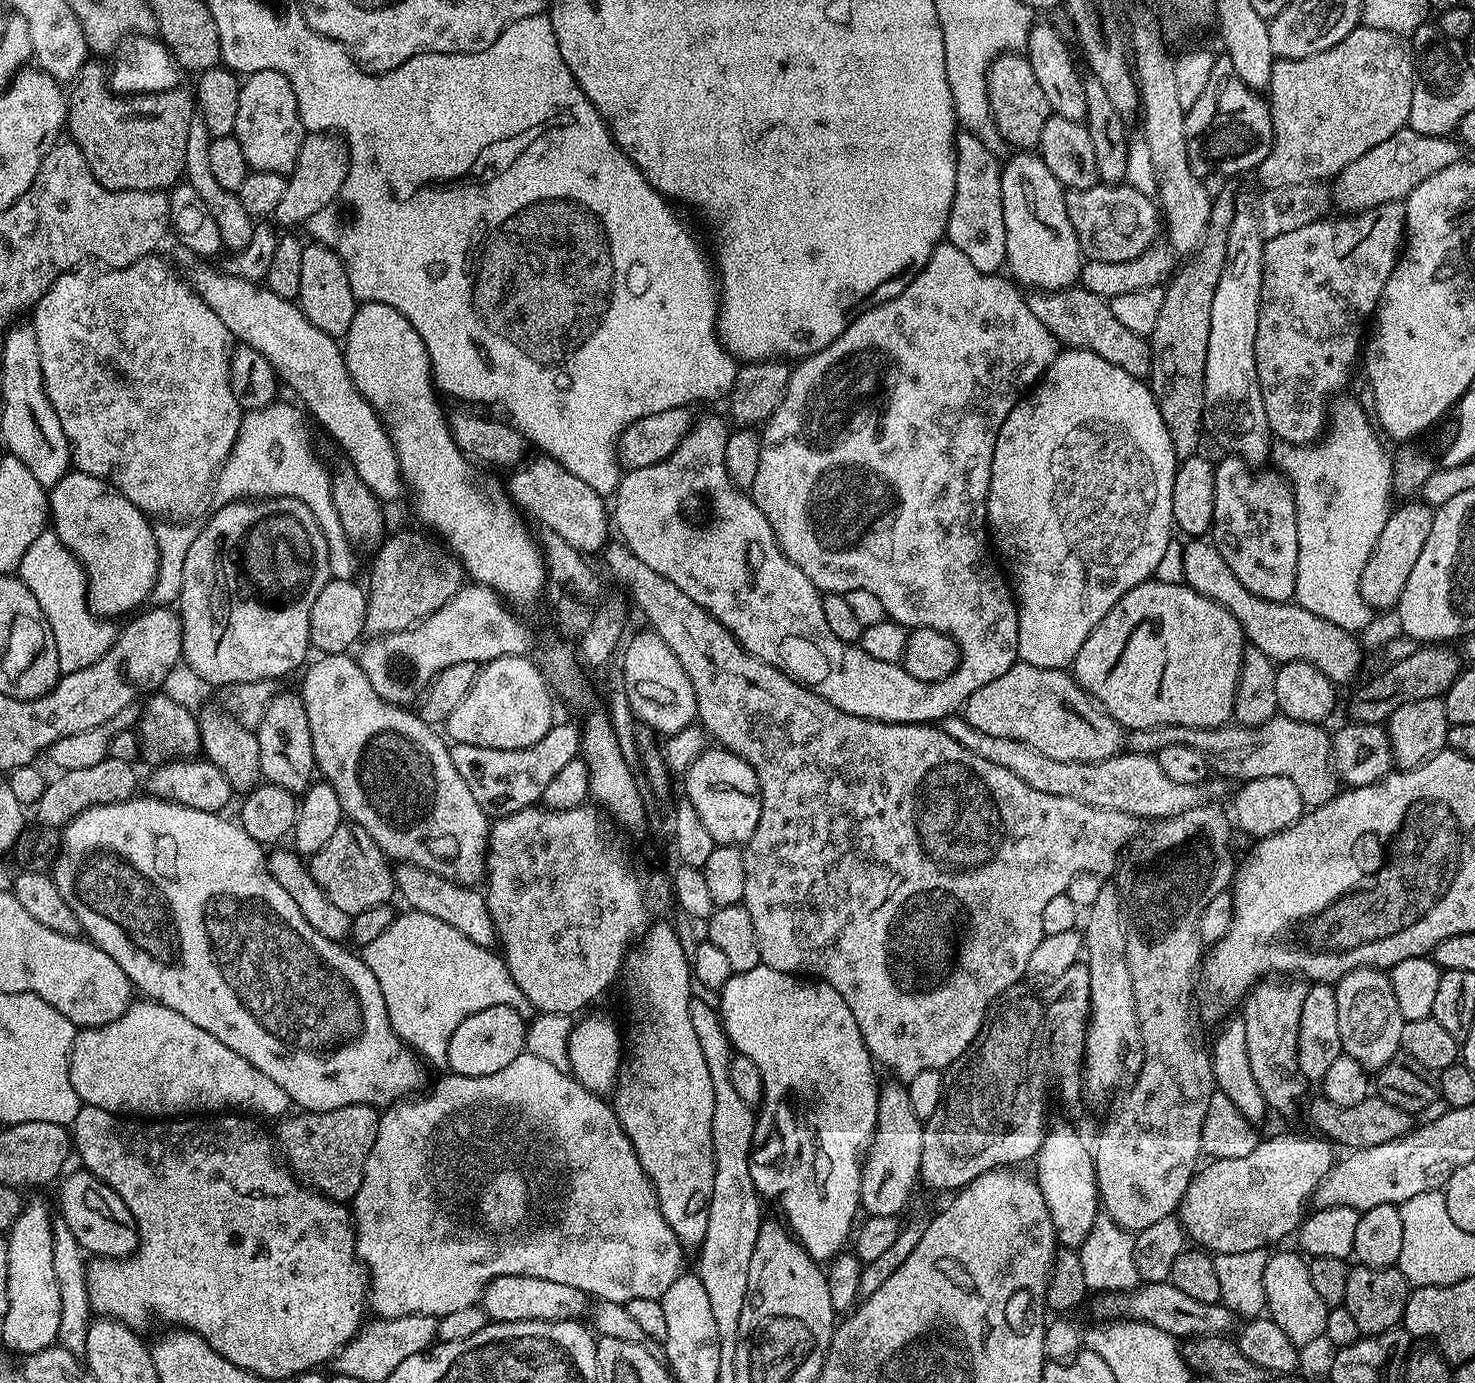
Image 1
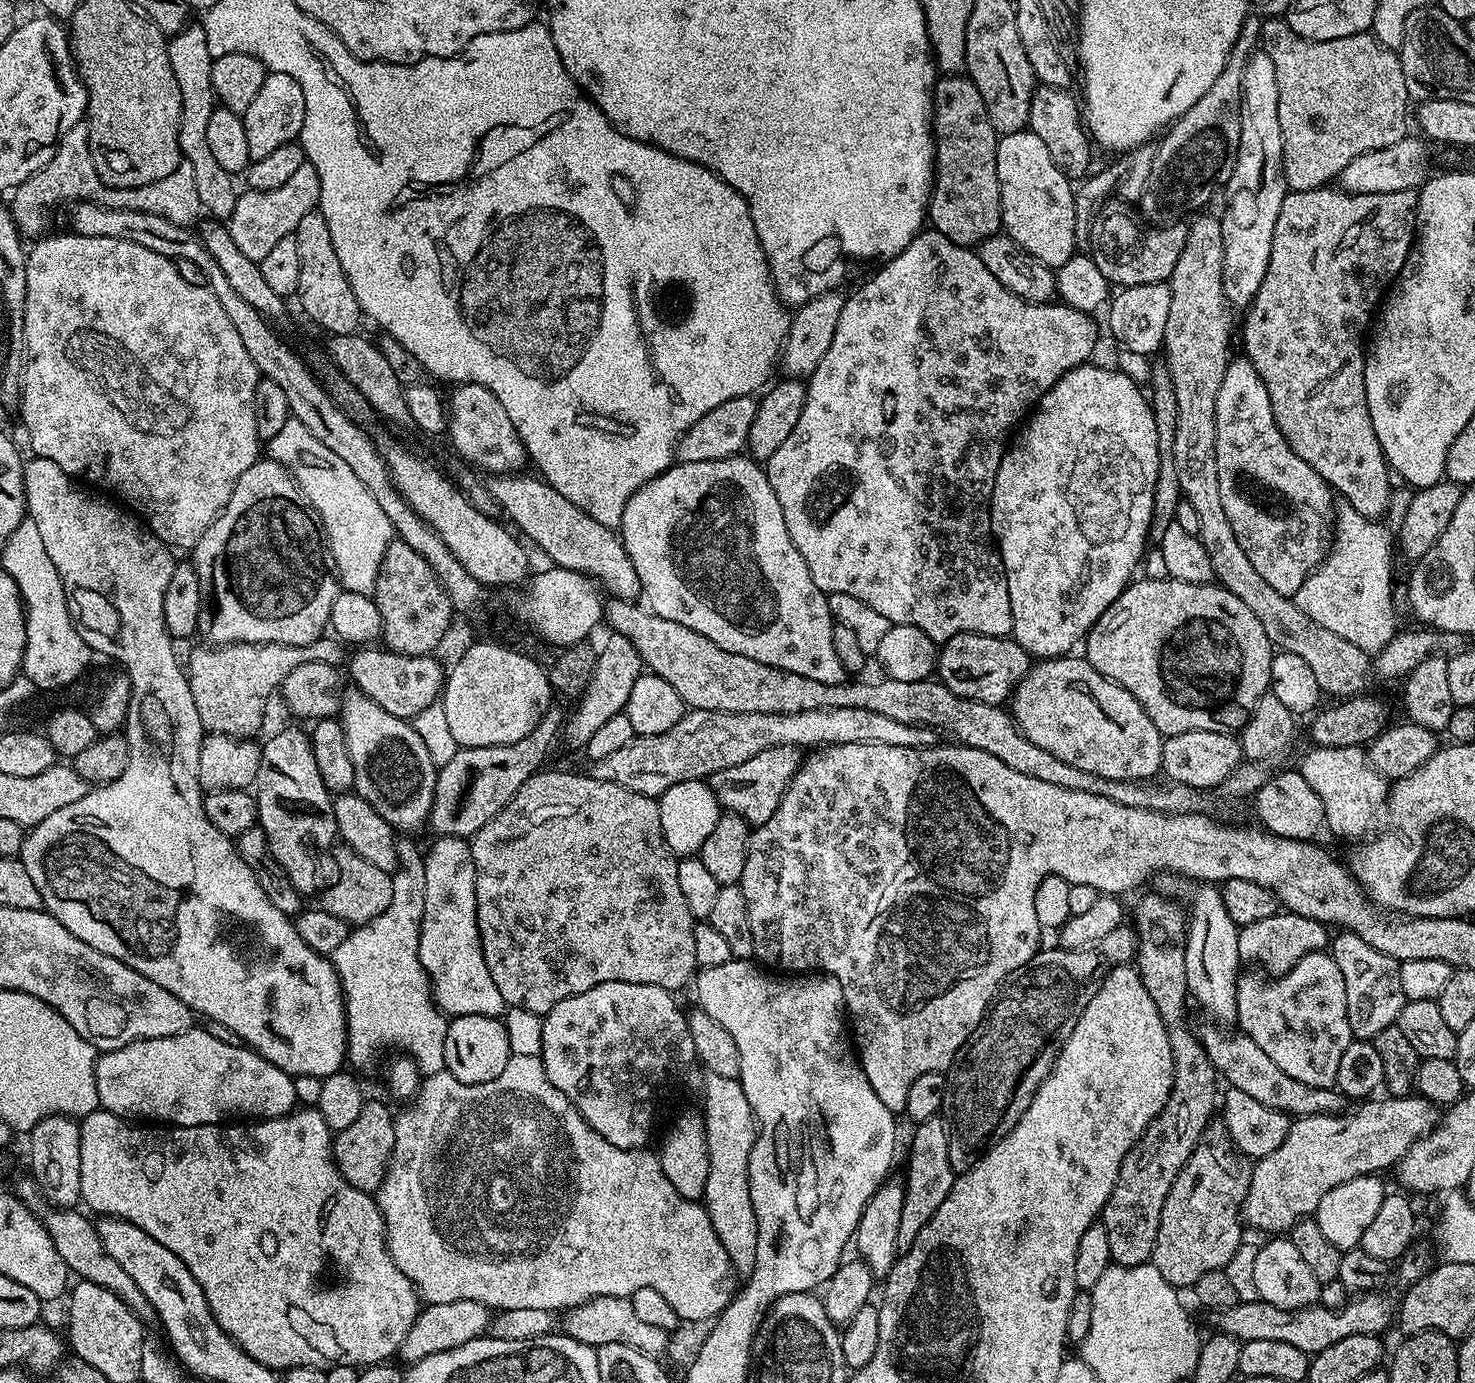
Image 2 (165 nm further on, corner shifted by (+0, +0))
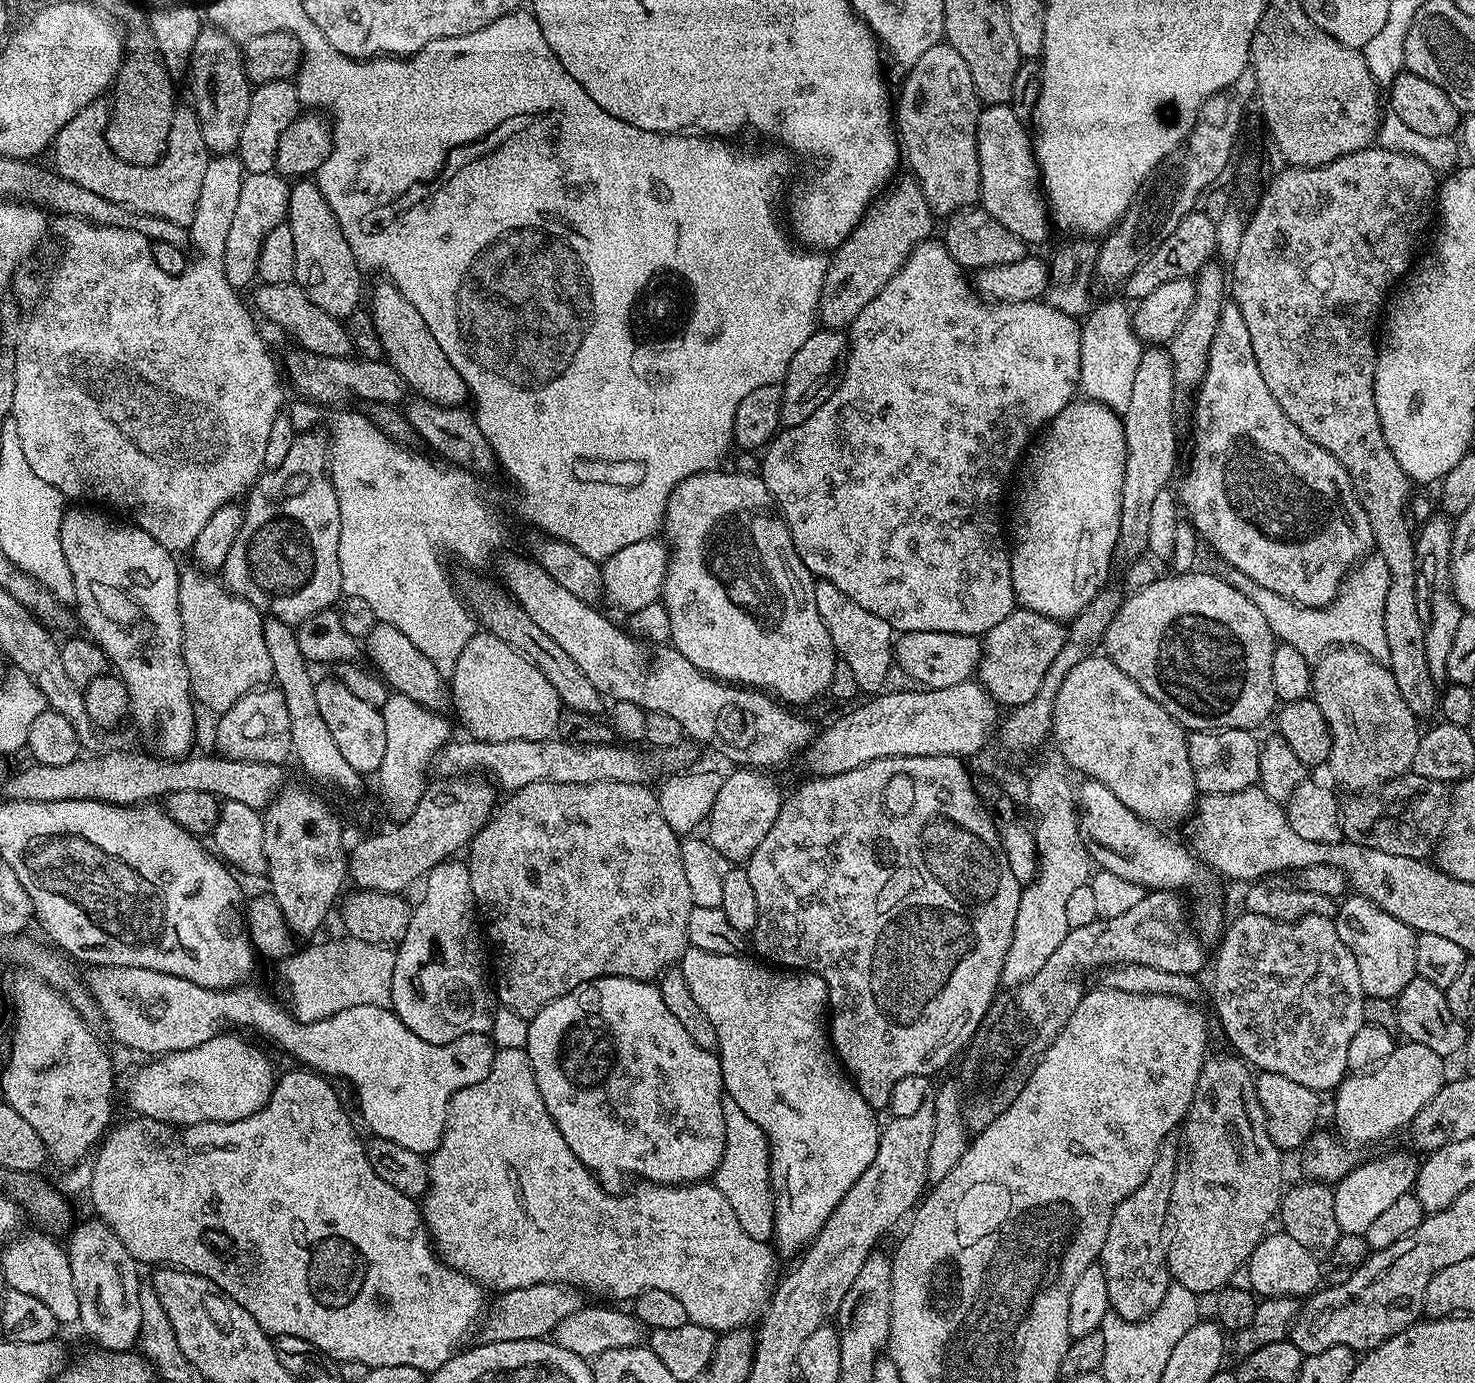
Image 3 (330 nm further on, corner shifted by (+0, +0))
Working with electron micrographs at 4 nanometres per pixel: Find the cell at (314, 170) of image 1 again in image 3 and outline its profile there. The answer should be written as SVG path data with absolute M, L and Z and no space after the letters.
M275 171L245 175L242 190L238 190L238 206L234 218L226 222L226 254L224 255L224 276L230 286L244 290L251 280L257 279L258 254L262 254L262 242L274 226L285 223L290 202L290 184Z

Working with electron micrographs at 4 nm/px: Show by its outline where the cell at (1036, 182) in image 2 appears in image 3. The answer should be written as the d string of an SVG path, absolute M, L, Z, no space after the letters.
M1011 103L989 104L981 107L978 126L976 127L978 138L978 166L980 167L980 199L979 207L990 214L1010 234L1014 234L1025 245L1040 244L1048 236L1050 229L1050 209L1045 201L1042 185L1039 181L1040 169L1036 166L1036 153L1034 151L1034 140L1030 135L1030 128L1025 121L1014 114Z

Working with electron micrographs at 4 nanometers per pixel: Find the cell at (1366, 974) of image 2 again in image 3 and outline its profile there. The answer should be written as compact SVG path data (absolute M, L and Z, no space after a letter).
M1348 894L1339 901L1334 917L1338 938L1354 954L1358 962L1358 978L1362 978L1362 990L1365 997L1386 998L1395 1001L1400 991L1417 979L1414 950L1417 933L1406 922L1386 914L1374 902L1359 894Z

